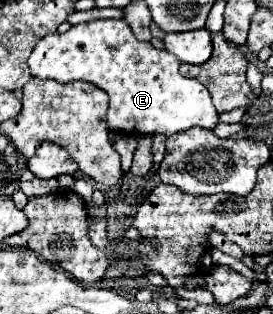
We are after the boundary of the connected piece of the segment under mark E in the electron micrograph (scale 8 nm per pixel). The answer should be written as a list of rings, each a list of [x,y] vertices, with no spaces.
[[[94,19],[70,27],[66,33],[42,37],[28,57],[30,75],[60,83],[86,81],[110,97],[106,123],[122,135],[174,135],[190,127],[214,129],[220,119],[208,89],[180,75],[178,57],[138,41],[124,19]]]

